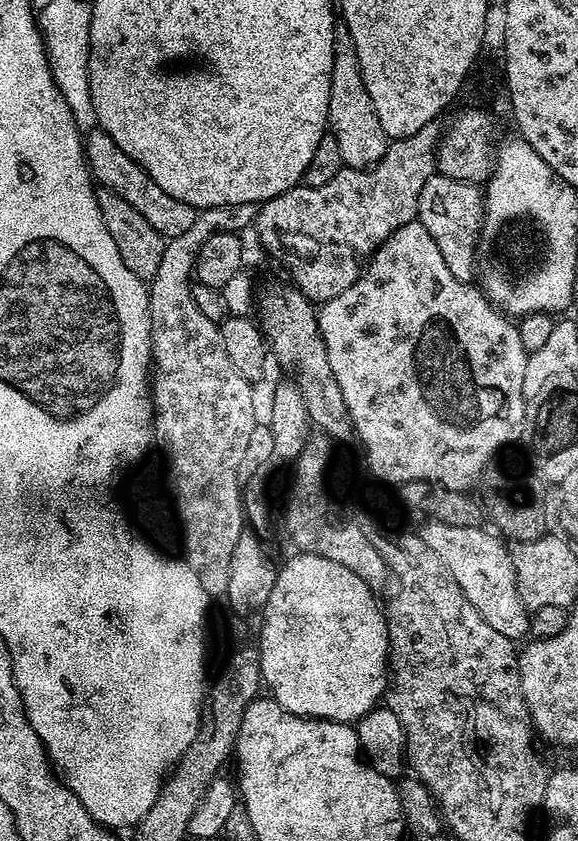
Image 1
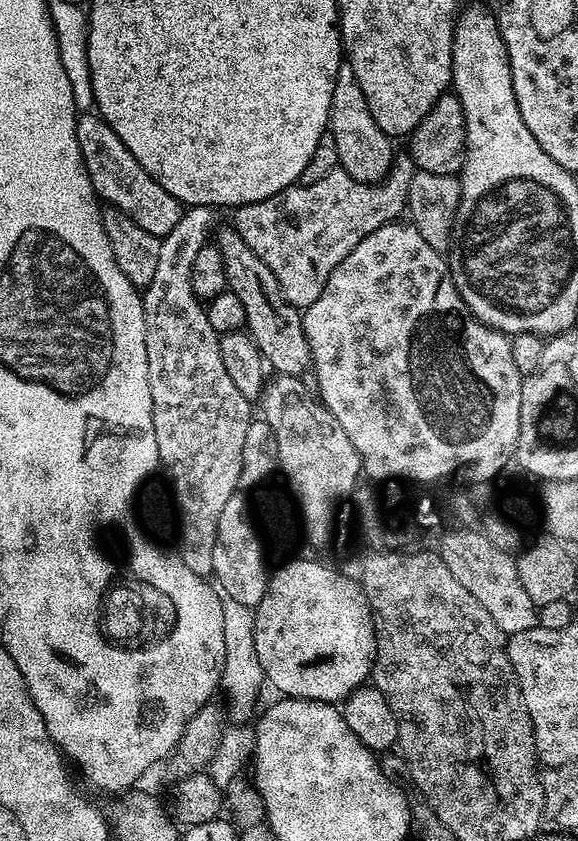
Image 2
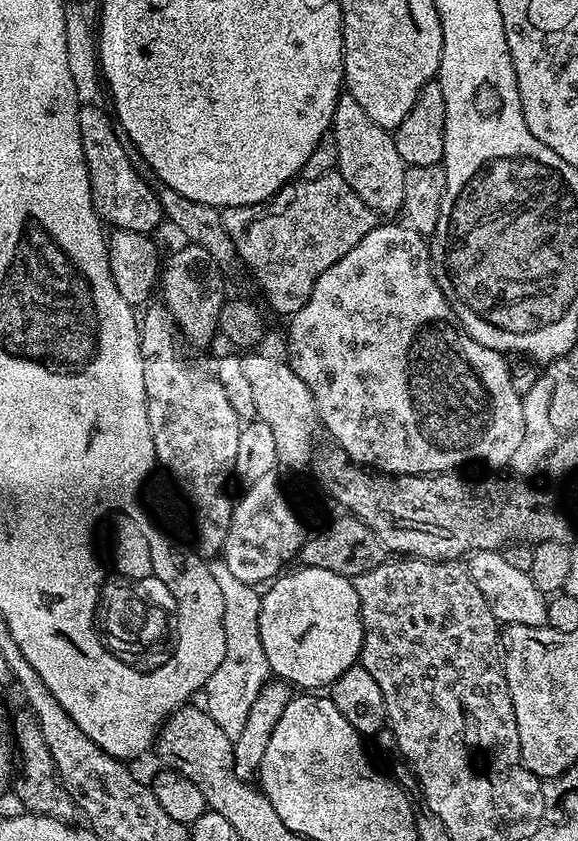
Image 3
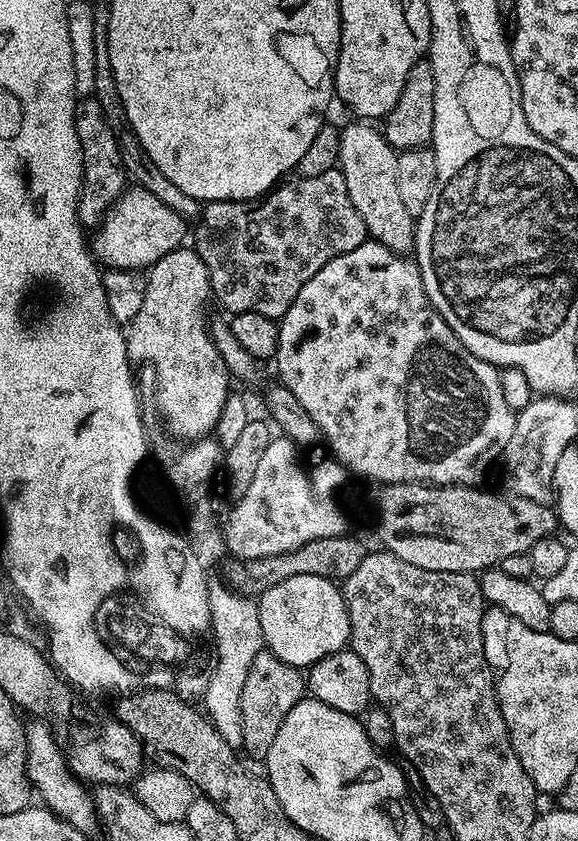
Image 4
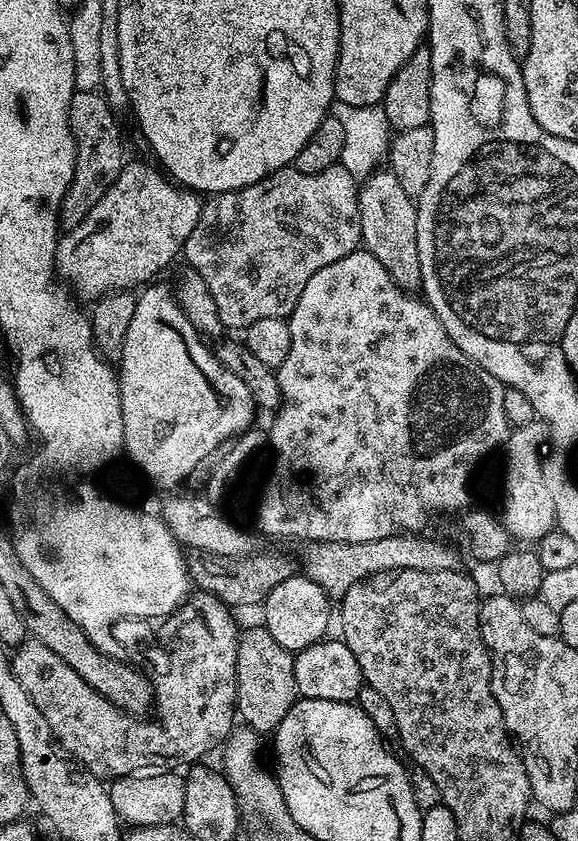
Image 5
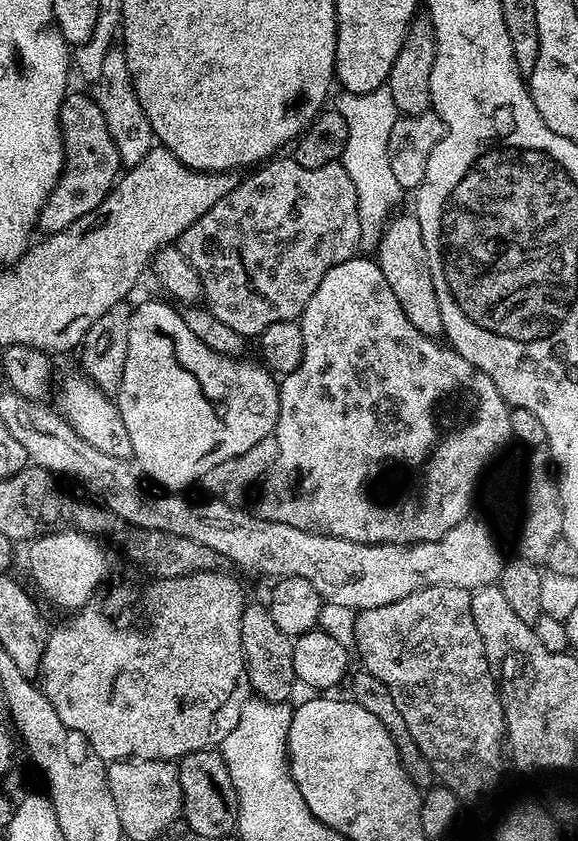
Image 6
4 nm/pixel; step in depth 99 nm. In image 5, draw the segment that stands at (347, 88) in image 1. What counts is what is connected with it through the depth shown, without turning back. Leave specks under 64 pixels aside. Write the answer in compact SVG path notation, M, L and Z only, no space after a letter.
M377 170L359 185L356 210L360 239L366 251L386 266L396 284L406 290L417 289L420 285L420 263L416 249L416 204L413 197L398 186L391 171Z

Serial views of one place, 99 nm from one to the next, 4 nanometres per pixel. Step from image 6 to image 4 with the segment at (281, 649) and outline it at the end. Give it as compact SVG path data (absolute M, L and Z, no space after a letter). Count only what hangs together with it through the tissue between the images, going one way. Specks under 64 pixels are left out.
M267 650L254 658L241 696L242 748L244 752L265 757L274 742L274 736L294 706L305 697L306 678L297 668L282 662Z

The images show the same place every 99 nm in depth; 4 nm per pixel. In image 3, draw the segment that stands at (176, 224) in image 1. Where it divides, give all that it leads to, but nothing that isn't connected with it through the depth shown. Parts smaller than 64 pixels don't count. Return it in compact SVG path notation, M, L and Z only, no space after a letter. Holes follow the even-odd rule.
M92 112L83 117L80 122L80 137L84 139L84 158L88 161L88 177L92 183L92 198L97 205L104 204L107 200L112 200L117 196L116 204L126 211L132 212L136 208L137 225L148 223L152 224L156 219L161 219L162 209L160 202L156 198L155 191L151 187L147 188L145 181L138 178L138 174L132 169L132 164L128 160L128 153L125 145L120 145L122 141L121 133L118 131L117 125L111 119L107 120L100 112ZM112 124L113 125L112 125ZM117 132L117 133L116 133ZM144 183L144 184L143 184ZM132 188L132 200L127 200L128 191ZM140 223L140 224L139 224Z

